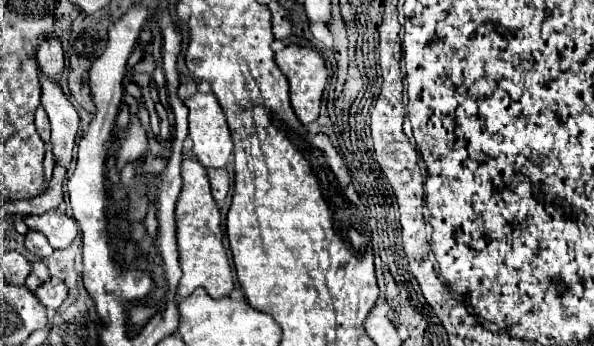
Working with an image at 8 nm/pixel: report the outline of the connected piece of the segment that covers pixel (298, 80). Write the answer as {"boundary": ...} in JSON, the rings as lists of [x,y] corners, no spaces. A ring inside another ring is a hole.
{"boundary":[[[286,45],[284,49],[276,51],[274,59],[290,83],[290,103],[292,103],[296,117],[302,121],[302,125],[316,121],[318,111],[320,111],[322,91],[324,91],[324,85],[328,79],[328,71],[326,71],[326,65],[324,65],[324,59],[320,57],[320,53],[310,47],[302,47],[302,45]]]}

